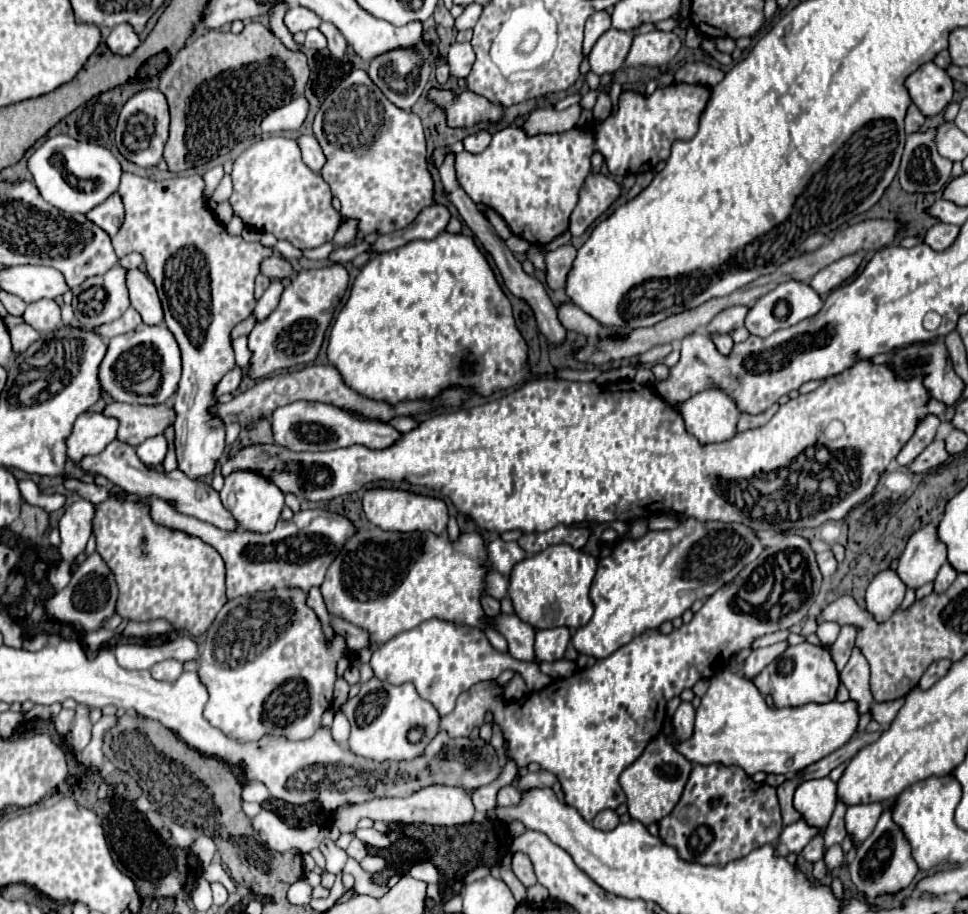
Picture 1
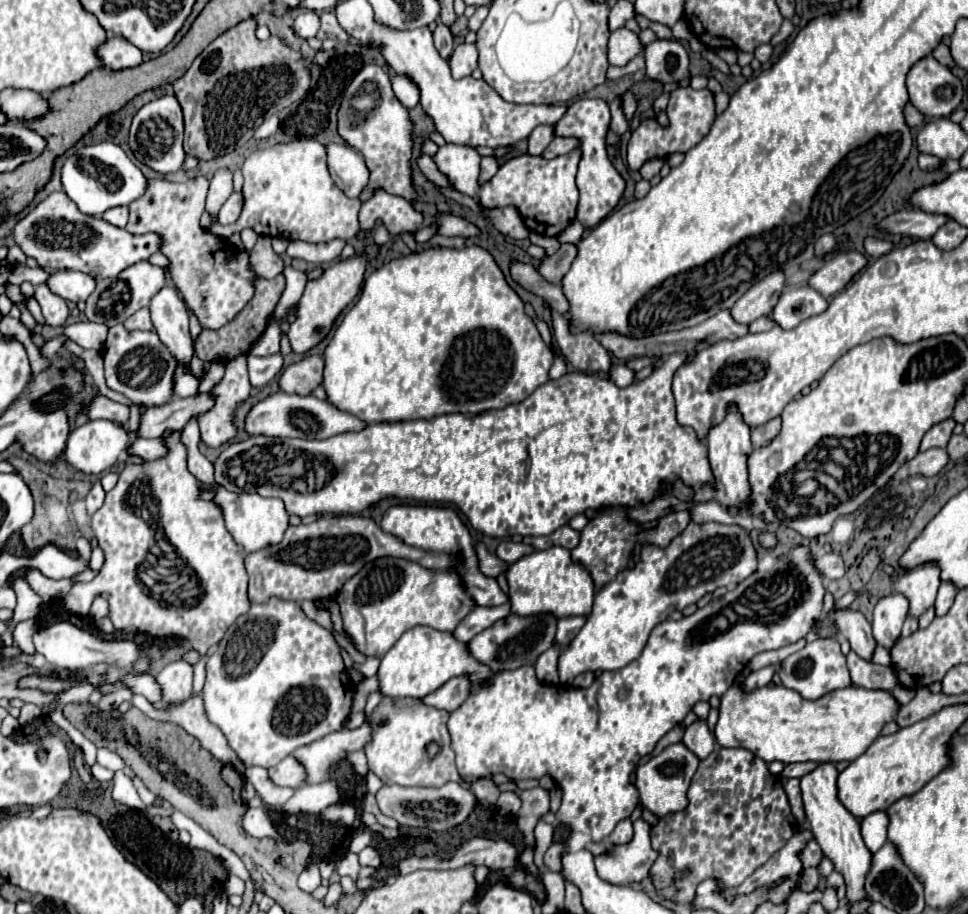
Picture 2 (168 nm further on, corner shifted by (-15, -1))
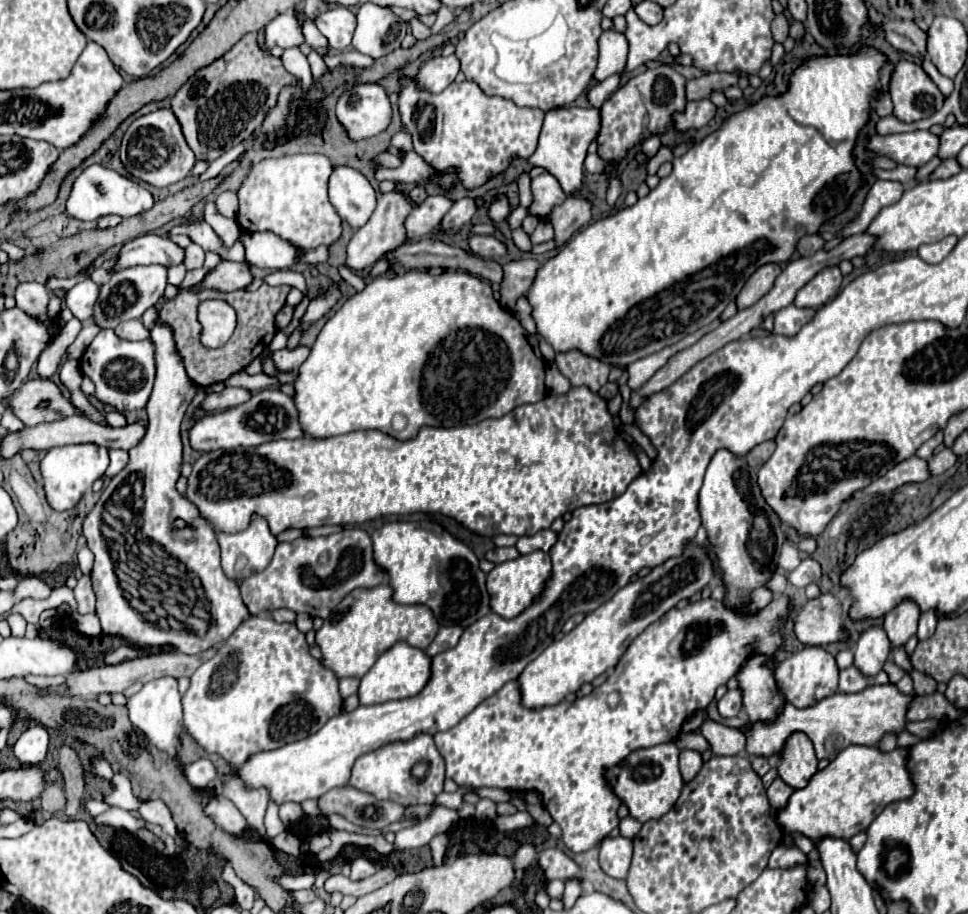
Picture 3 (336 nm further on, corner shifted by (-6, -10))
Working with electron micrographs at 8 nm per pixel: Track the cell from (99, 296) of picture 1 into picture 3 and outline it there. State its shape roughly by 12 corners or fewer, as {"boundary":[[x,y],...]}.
{"boundary":[[135,265],[101,285],[93,321],[115,329],[161,299],[165,267]]}

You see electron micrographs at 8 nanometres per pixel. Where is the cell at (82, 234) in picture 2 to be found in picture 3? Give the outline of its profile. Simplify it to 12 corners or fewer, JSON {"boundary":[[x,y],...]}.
{"boundary":[[139,235],[119,251],[117,269],[181,265],[185,249],[169,237]]}

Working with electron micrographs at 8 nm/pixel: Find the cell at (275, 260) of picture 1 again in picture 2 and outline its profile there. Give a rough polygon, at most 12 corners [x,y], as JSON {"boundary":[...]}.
{"boundary":[[258,236],[250,262],[260,278],[284,272],[268,236]]}

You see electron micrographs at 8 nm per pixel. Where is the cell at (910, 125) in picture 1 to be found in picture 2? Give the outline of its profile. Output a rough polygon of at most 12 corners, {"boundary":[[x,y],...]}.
{"boundary":[[906,104],[904,116],[908,126],[924,126],[924,114],[916,106]]}

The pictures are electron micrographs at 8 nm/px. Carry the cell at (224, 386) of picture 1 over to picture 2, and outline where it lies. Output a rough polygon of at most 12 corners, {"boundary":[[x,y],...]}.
{"boundary":[[248,356],[250,384],[268,384],[282,368],[282,356]]}

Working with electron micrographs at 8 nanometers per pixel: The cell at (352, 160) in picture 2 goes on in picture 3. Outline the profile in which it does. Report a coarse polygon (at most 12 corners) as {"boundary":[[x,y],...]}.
{"boundary":[[335,167],[329,199],[343,221],[363,227],[377,195],[353,167]]}

